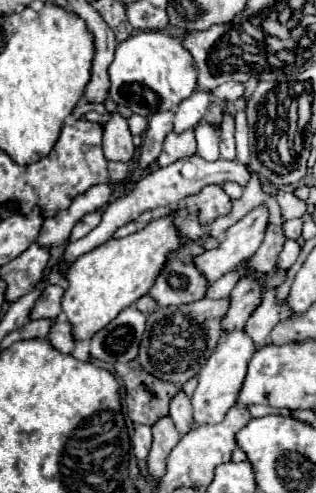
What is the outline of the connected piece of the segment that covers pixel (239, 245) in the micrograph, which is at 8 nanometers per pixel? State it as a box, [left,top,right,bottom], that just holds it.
[194,204,270,282]

